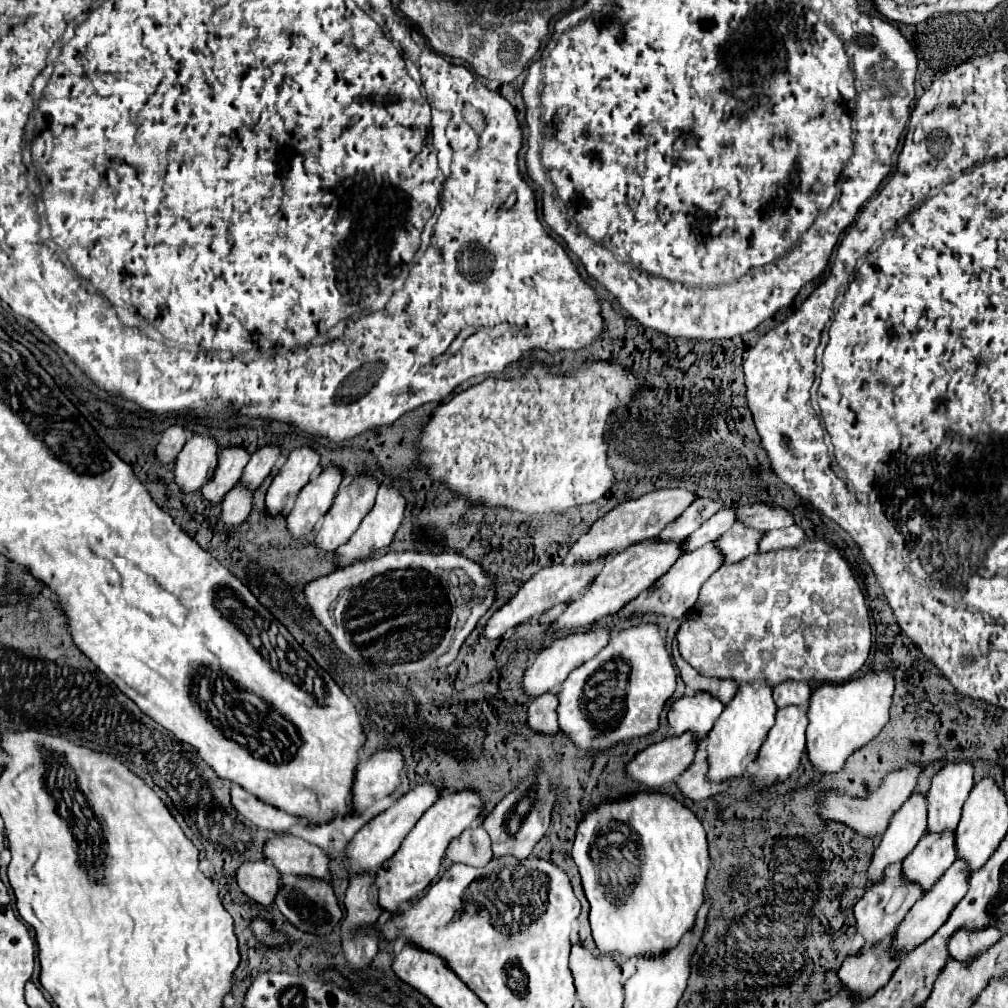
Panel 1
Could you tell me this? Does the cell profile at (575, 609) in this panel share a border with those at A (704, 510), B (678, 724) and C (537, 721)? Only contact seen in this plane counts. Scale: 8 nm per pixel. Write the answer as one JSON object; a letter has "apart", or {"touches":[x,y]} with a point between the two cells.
{"A":{"touches":[670,540]},"B":"apart","C":"apart"}

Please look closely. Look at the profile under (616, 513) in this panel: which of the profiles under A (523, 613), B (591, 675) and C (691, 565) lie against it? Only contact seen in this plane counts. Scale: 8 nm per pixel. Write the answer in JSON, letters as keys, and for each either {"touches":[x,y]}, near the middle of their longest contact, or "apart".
{"A":{"touches":[581,561]},"B":"apart","C":"apart"}

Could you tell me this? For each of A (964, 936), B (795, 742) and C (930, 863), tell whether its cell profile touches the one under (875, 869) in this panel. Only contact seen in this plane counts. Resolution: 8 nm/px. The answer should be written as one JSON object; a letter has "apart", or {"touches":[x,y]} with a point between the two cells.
{"A":"apart","B":"apart","C":{"touches":[915,845]}}

